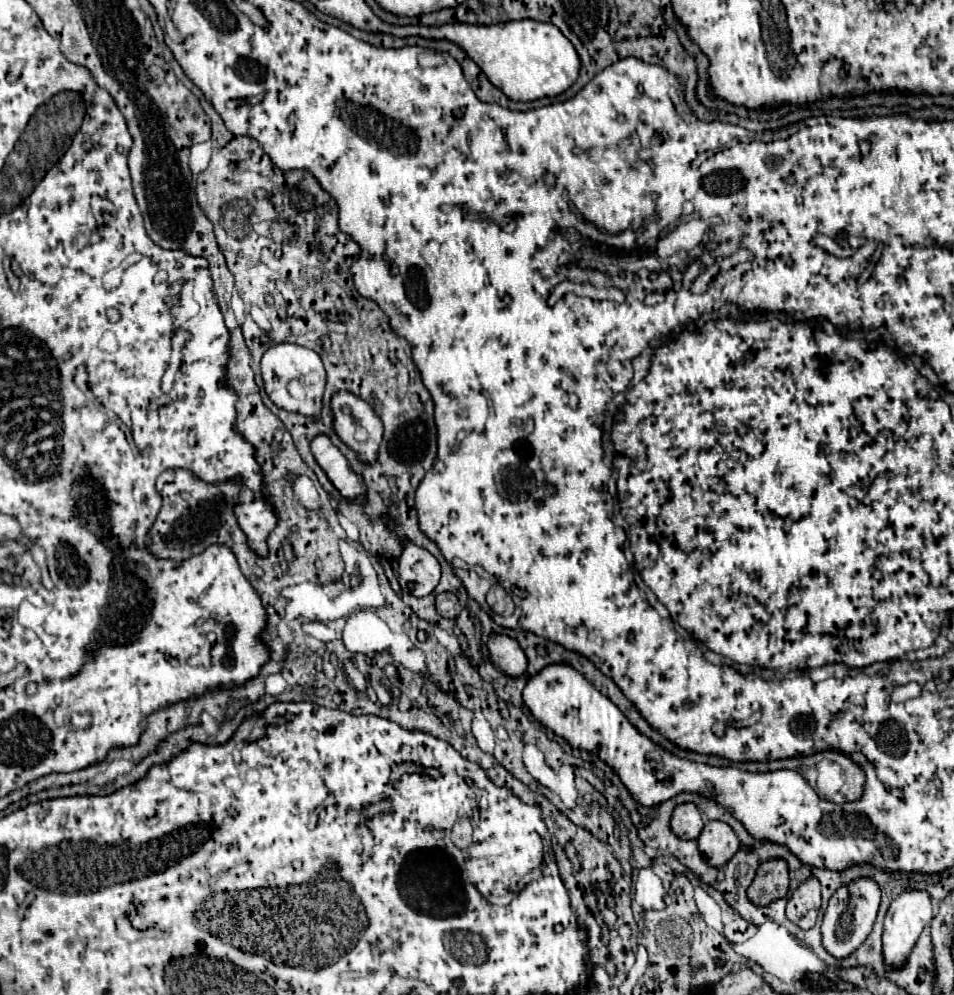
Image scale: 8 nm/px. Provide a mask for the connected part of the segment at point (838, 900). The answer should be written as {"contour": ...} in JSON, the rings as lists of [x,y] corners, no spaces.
{"contour":[[[863,876],[847,886],[841,886],[835,890],[835,894],[829,900],[823,924],[821,924],[821,934],[823,934],[823,946],[827,952],[835,958],[845,958],[849,956],[871,932],[873,922],[877,918],[877,908],[881,902],[881,886],[871,878]]]}

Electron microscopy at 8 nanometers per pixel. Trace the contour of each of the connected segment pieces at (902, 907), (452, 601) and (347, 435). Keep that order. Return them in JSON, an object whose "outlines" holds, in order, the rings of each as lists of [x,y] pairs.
{"outlines":[[[[903,890],[889,906],[883,932],[883,956],[887,968],[903,964],[915,946],[919,932],[931,922],[933,906],[927,890]]],[[[451,592],[437,594],[435,606],[437,606],[437,612],[439,612],[443,618],[457,618],[459,612],[461,612],[461,604],[459,604],[457,596],[451,594]]],[[[335,392],[331,398],[333,430],[365,464],[373,464],[383,440],[383,422],[369,402],[353,392]]]]}

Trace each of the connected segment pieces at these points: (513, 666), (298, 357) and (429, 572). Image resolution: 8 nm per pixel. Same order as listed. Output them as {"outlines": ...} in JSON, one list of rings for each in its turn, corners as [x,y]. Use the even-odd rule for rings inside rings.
{"outlines":[[[[491,634],[487,647],[491,648],[491,658],[495,664],[499,664],[499,668],[503,668],[509,676],[519,676],[523,674],[523,668],[527,668],[527,658],[519,652],[519,644],[515,644],[515,640]]],[[[297,344],[271,346],[261,360],[261,376],[267,396],[283,410],[317,416],[321,410],[321,398],[325,388],[325,368],[317,352]]],[[[405,542],[403,552],[399,556],[399,584],[403,590],[411,592],[413,596],[427,596],[435,590],[441,578],[441,566],[437,558],[413,544]]]]}

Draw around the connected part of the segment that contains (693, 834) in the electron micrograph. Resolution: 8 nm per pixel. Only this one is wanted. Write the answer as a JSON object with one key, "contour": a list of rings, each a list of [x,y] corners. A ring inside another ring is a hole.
{"contour":[[[685,802],[679,804],[673,810],[673,818],[671,818],[671,830],[683,838],[683,840],[691,840],[697,838],[703,830],[703,818],[699,808],[693,802]]]}

